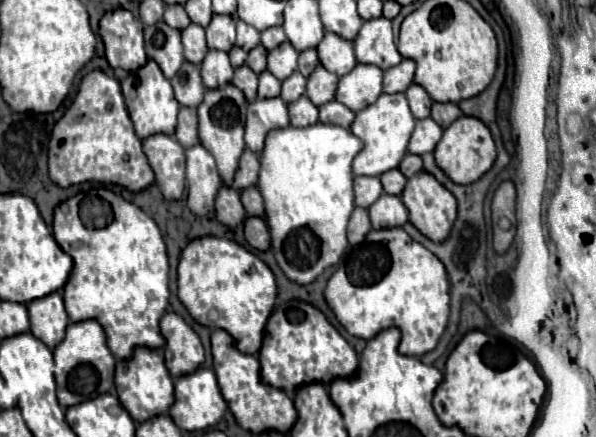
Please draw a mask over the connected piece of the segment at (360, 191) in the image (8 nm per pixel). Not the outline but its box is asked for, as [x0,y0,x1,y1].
[355,176,383,208]

